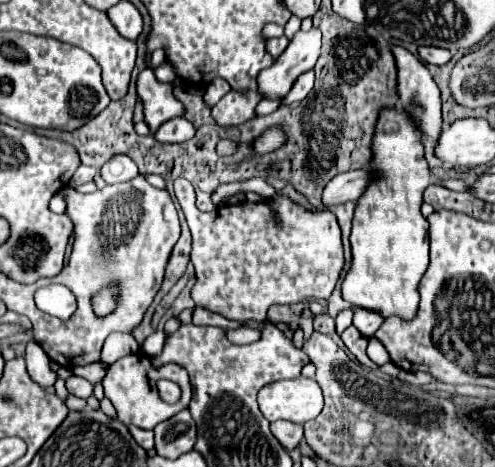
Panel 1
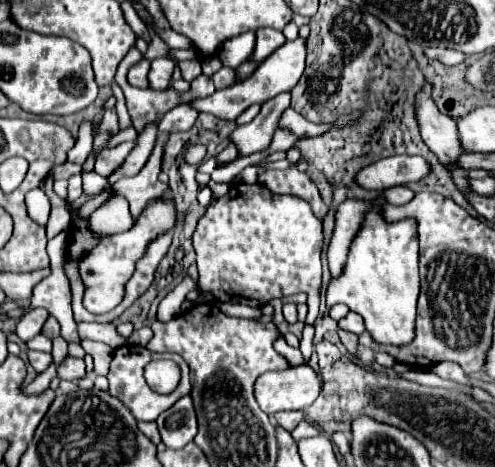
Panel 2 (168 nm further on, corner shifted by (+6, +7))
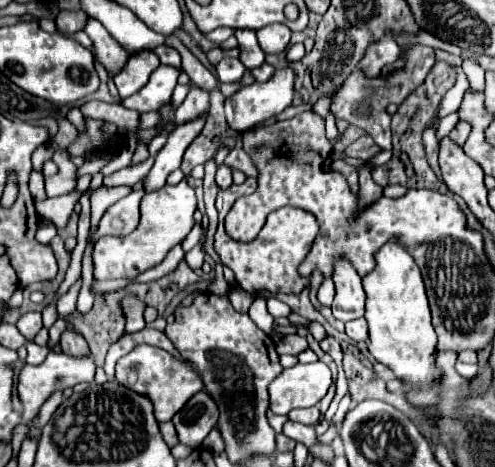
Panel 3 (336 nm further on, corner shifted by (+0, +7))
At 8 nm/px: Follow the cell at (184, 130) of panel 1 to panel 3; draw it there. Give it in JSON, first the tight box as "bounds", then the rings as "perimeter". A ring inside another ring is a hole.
{"bounds":[173,85,209,125],"perimeter":[[[191,85],[183,105],[175,111],[173,119],[181,125],[183,121],[191,121],[191,117],[199,117],[199,113],[207,113],[207,111],[209,111],[209,91]]]}

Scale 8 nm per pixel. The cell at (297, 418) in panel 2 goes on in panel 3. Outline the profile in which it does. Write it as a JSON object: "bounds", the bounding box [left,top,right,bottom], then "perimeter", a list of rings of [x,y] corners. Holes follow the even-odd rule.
{"bounds":[289,407,319,425],"perimeter":[[[309,407],[309,409],[293,409],[291,413],[289,413],[289,419],[291,421],[299,421],[299,423],[303,423],[303,425],[313,425],[313,423],[317,423],[319,421],[319,409],[317,407]]]}

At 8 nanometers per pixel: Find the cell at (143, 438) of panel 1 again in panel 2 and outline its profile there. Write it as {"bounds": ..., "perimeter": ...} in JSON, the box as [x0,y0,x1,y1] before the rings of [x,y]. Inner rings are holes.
{"bounds":[137,421,161,445],"perimeter":[[[139,421],[137,425],[139,425],[141,433],[143,433],[145,437],[149,437],[149,439],[151,439],[155,445],[159,445],[159,443],[161,443],[159,433],[157,433],[157,425],[155,425],[155,423],[145,423],[145,421]]]}

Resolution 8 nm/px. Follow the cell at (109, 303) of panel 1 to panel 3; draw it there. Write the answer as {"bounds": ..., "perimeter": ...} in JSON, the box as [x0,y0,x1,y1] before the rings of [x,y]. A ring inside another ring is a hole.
{"bounds":[93,177,197,280],"perimeter":[[[187,177],[177,185],[163,185],[153,193],[145,193],[139,205],[139,225],[125,237],[101,237],[93,251],[93,275],[97,280],[129,278],[135,279],[139,273],[159,265],[165,255],[179,245],[193,229],[193,213],[197,209],[197,199]]]}

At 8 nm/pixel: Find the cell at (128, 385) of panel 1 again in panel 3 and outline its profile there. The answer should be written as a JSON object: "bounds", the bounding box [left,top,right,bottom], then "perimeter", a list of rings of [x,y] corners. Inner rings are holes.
{"bounds":[117,345,203,421],"perimeter":[[[137,345],[131,353],[117,361],[117,381],[127,385],[127,389],[135,389],[137,393],[147,393],[155,405],[157,421],[171,421],[173,415],[197,393],[203,389],[201,377],[191,369],[185,367],[181,361],[173,359],[167,351],[153,347],[153,345]]]}

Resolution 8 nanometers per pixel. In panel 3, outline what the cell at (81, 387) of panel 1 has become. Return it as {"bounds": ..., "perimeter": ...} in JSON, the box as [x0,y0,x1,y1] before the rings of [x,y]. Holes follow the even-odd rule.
{"bounds":[61,327,89,357],"perimeter":[[[67,327],[63,331],[63,335],[61,335],[61,349],[63,349],[63,353],[71,353],[71,355],[79,355],[81,357],[83,353],[89,351],[89,345],[87,345],[85,337],[77,329]]]}

